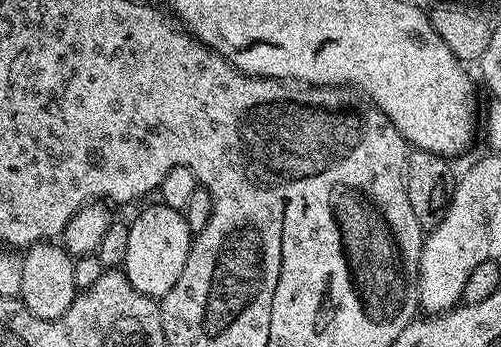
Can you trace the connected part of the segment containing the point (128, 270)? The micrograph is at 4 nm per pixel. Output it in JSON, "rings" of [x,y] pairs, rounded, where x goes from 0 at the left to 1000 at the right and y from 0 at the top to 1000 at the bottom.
{"rings":[[[307,585],[295,602],[285,602],[271,620],[269,637],[257,646],[257,726],[250,735],[242,767],[244,784],[251,787],[257,816],[281,850],[321,862],[361,804],[361,781],[369,781],[369,746],[381,735],[381,697],[385,674],[377,643],[365,628],[363,611],[323,585]]]}

